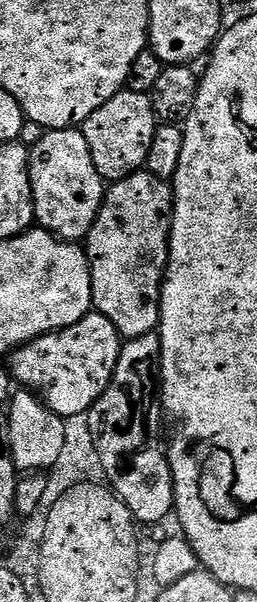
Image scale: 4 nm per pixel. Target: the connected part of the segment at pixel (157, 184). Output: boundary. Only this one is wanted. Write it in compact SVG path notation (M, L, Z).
M148 169L118 179L106 190L105 199L87 236L89 270L93 273L93 307L107 317L122 340L152 335L161 322L161 280L169 261L169 224L173 213L173 189Z

